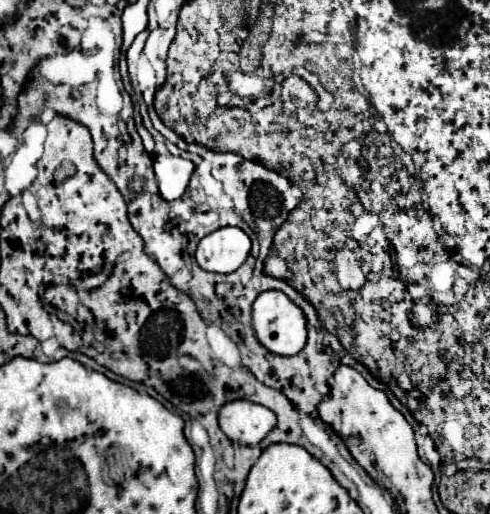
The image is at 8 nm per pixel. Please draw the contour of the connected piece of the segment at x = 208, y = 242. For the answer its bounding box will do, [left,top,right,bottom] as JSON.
[196,228,250,274]

